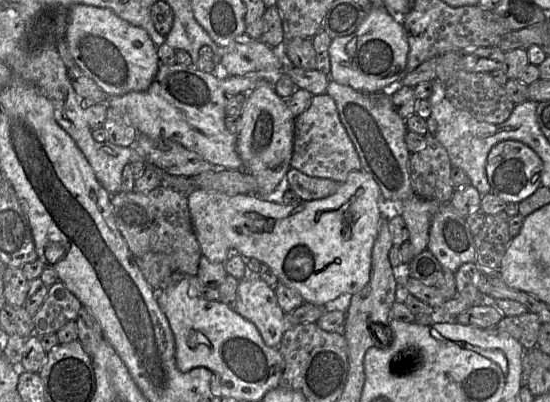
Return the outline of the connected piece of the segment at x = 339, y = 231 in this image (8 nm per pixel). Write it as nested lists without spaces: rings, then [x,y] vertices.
[[[364,170],[352,171],[345,182],[331,196],[284,204],[261,198],[256,194],[227,195],[225,193],[195,188],[187,194],[194,232],[202,255],[211,262],[225,262],[230,255],[253,257],[265,263],[278,277],[278,282],[296,289],[305,302],[324,306],[340,300],[349,300],[370,280],[372,250],[379,233],[379,224],[388,213],[380,212],[378,199],[381,190],[373,177]]]

